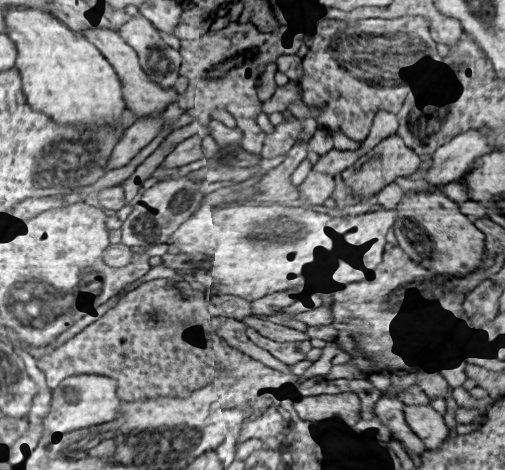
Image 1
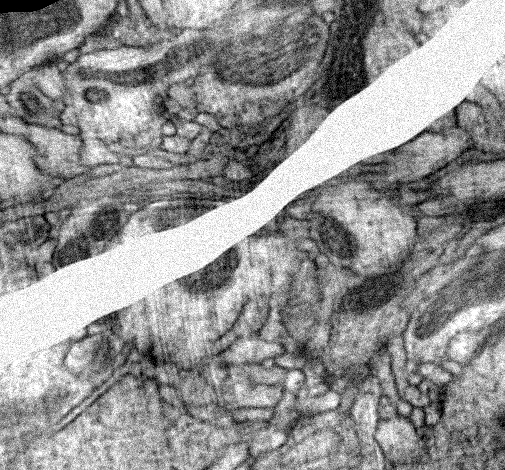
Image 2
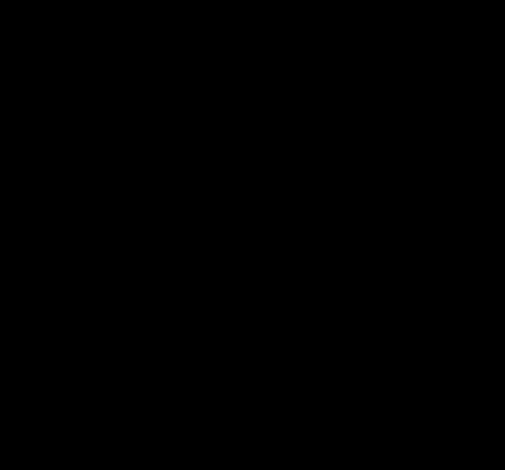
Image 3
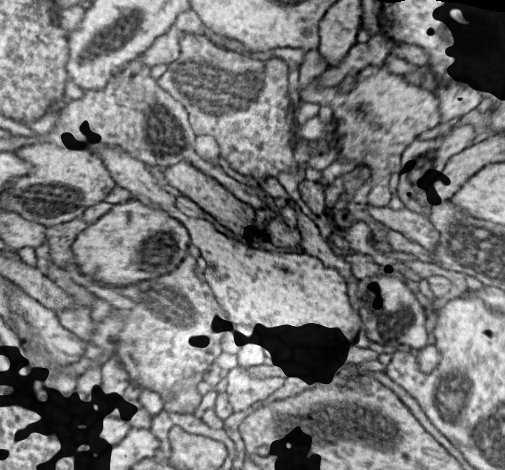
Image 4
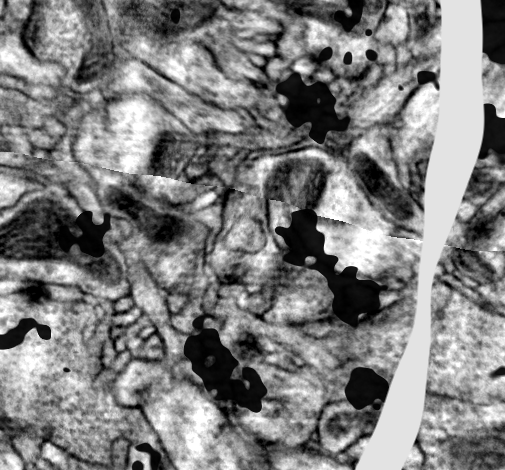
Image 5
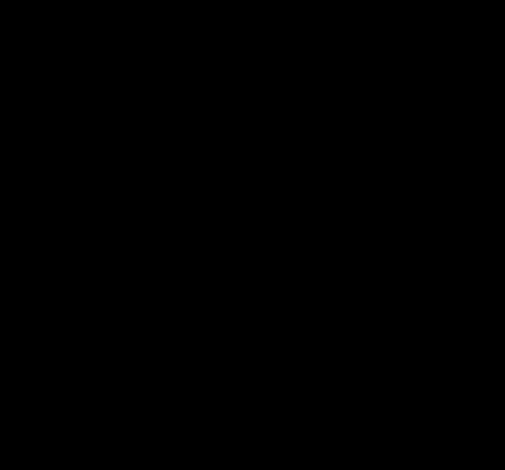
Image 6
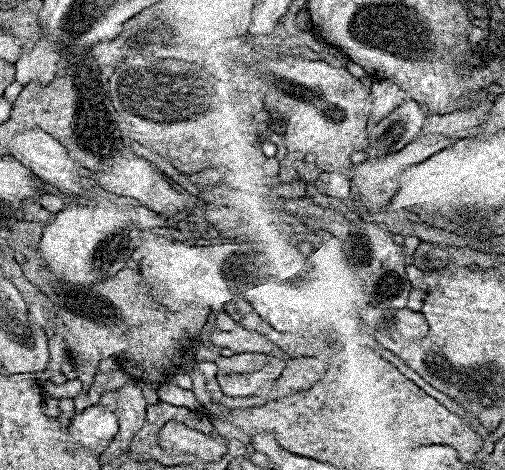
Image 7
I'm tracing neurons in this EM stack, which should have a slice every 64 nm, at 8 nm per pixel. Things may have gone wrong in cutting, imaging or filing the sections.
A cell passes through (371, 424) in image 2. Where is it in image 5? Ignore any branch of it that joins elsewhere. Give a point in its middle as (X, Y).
(144, 291)

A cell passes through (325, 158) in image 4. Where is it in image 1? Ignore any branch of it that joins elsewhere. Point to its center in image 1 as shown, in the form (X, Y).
(284, 95)

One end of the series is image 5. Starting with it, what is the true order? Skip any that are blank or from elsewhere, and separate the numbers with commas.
5, 2, 7, 1, 4

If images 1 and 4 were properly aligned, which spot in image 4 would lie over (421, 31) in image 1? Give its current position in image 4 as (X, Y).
(191, 53)

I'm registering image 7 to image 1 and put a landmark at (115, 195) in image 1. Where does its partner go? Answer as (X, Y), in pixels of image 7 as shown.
(424, 254)

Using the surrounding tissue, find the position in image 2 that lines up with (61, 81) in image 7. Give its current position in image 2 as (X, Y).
(377, 29)

